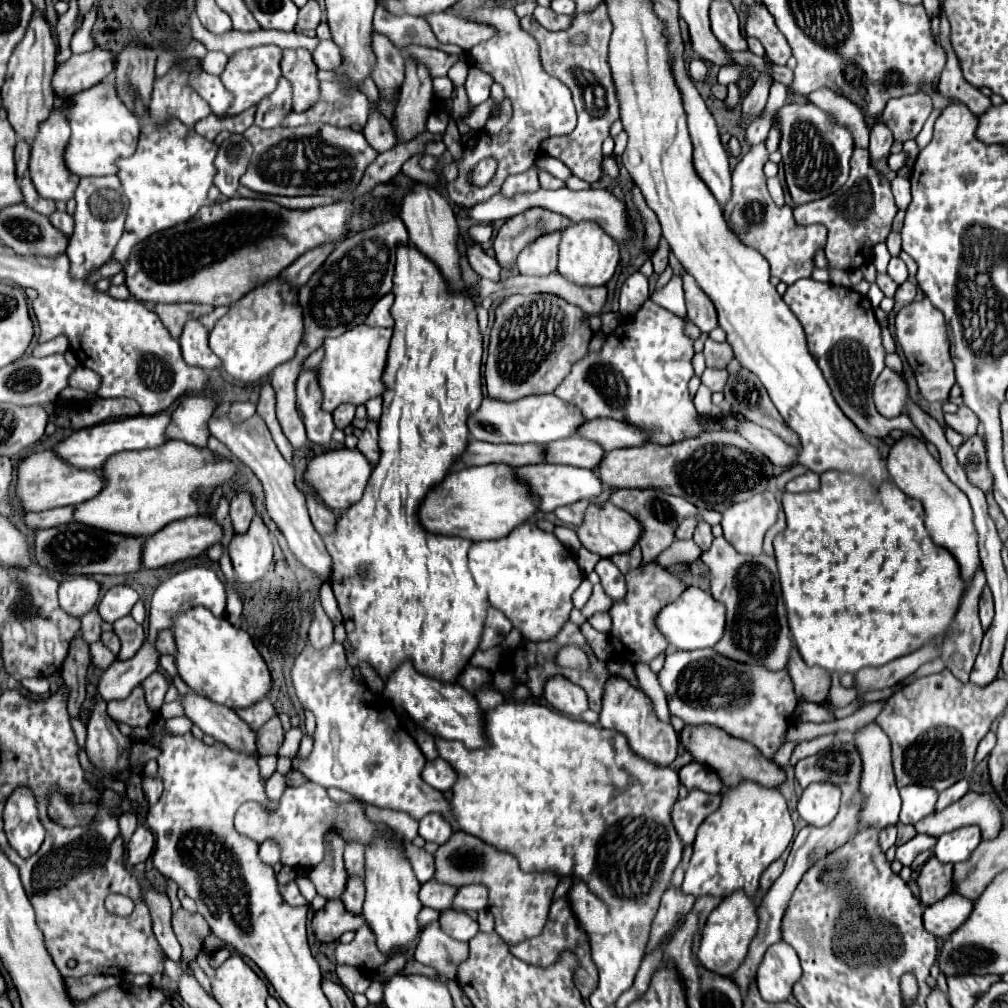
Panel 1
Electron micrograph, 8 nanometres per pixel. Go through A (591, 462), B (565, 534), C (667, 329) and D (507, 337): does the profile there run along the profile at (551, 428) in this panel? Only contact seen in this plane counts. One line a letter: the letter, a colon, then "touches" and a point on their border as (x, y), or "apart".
A: touches (559, 439)
B: apart
C: touches (572, 403)
D: touches (518, 399)

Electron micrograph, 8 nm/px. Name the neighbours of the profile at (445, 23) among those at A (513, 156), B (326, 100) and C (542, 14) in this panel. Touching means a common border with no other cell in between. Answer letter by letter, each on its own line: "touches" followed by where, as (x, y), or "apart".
A: touches (479, 24)
B: apart
C: apart

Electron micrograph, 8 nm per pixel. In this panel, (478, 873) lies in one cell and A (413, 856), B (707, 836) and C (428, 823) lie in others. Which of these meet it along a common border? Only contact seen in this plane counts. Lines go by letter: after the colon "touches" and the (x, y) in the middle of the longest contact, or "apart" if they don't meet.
A: touches (433, 866)
B: apart
C: touches (447, 839)

